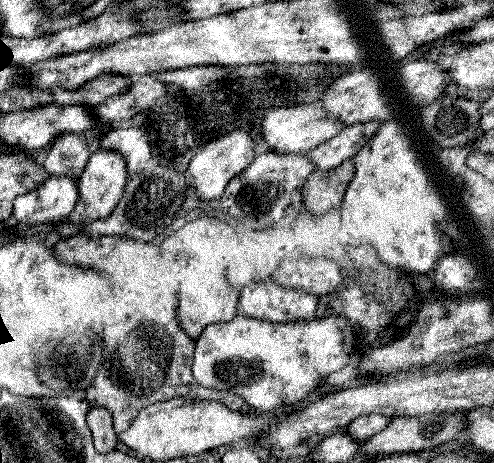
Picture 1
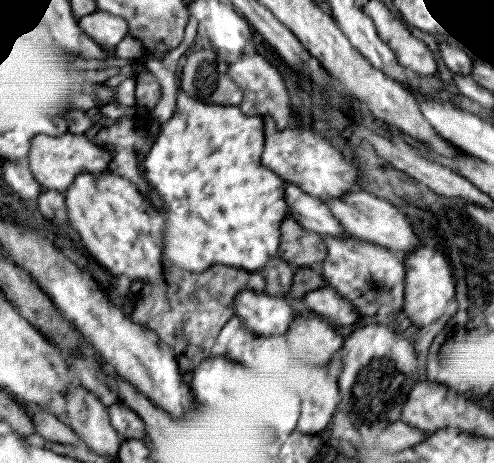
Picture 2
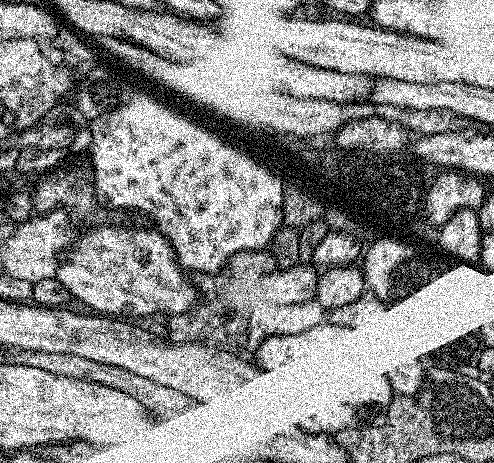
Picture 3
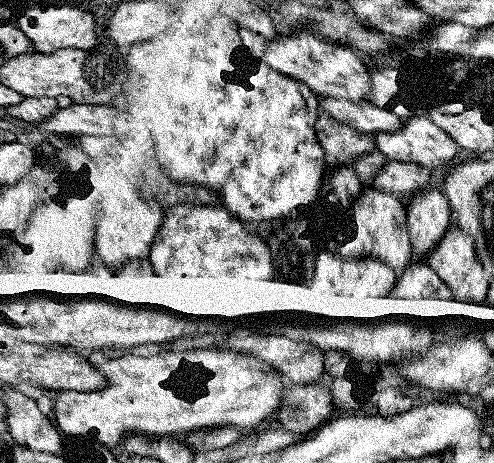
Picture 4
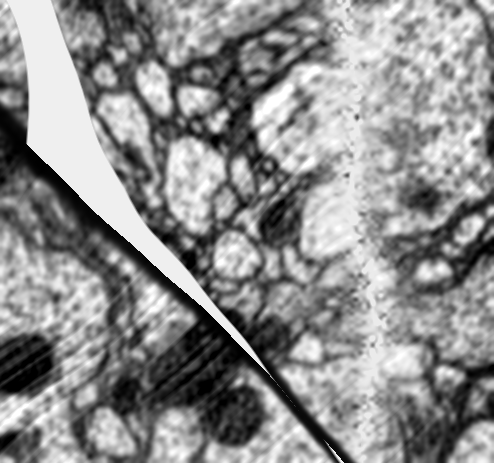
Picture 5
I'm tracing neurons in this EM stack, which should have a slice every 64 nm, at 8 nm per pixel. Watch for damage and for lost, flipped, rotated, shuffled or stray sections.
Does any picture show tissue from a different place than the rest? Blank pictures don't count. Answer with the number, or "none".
5

